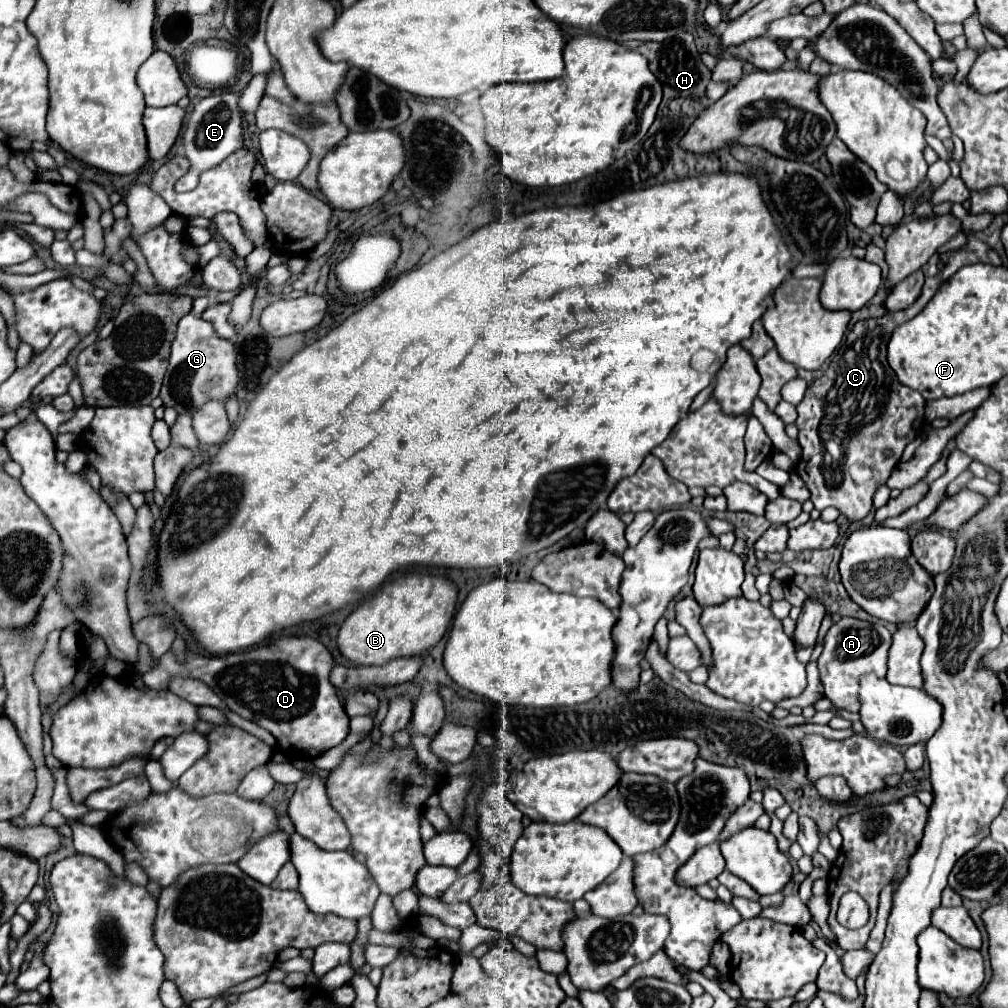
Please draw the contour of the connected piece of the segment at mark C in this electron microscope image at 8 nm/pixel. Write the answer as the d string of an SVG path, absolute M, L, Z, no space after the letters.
M905 311L885 313L883 317L855 323L837 353L833 355L829 369L807 387L803 401L797 405L797 441L803 453L795 465L795 473L809 487L811 501L817 511L823 511L825 507L835 507L849 521L863 519L873 507L873 493L889 479L893 467L899 463L903 449L915 441L917 433L925 423L925 399L917 391L901 385L895 371L887 363L887 343L893 329L903 323L903 313Z

